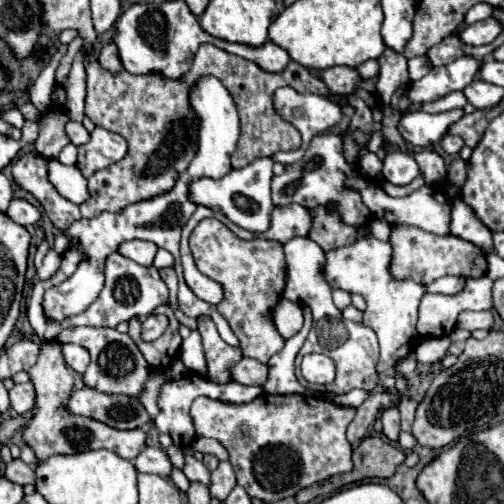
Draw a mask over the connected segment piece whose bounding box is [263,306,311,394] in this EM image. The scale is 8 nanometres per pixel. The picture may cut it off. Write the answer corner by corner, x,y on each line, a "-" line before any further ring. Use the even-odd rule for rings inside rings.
303,306
303,316
305,316
303,328
289,340
285,340
283,350
279,350
267,362
269,380
263,386
267,394
303,394
305,392
305,388
297,382
297,376
295,376
295,356
297,356
297,350
301,350
311,328
311,310
307,306

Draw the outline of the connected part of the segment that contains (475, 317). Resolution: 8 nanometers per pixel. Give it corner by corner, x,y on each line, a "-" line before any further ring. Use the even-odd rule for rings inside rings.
461,312
459,314
459,320
457,320
457,328
463,328
463,330
479,330
479,328
485,328
485,330
491,330
493,326
493,314
491,312

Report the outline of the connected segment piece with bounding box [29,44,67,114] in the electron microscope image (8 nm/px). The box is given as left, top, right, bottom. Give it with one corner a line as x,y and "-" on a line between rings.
59,44
57,52
51,58
51,62
47,64
47,68
39,74
35,84
29,88
29,100
41,114
51,110
51,90
55,84
55,70
57,70
61,58
65,56
65,52
67,52
67,44

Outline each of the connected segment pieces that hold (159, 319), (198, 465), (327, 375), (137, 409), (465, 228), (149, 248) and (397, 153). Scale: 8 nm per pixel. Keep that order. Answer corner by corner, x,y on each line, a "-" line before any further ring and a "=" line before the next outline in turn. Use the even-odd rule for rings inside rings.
150,315
145,322
143,322
143,340
151,342
153,338
159,338
167,329
168,319
163,315
=
185,456
185,466
183,466
183,472
185,476
191,480
191,482
201,482
205,486
209,486
209,470
205,468
203,462
199,462
197,458
193,456
=
307,354
301,362
301,372
307,382
331,384
335,380
335,362
325,354
=
95,388
75,390
69,398
69,410
79,416
89,416
117,430
135,430
151,422
147,410
137,398
115,394
107,396
=
455,198
451,202
451,234
461,238
461,240
467,240
471,244
482,249
487,255
493,252
493,232
481,224
473,212
471,206
467,206
461,198
=
133,240
133,242
123,242
119,252
131,260
135,260
141,266
151,266
153,258
157,254
157,246
153,242
145,240
=
387,150
383,158
383,176
391,184
409,184
419,176
419,166
415,158
403,150

